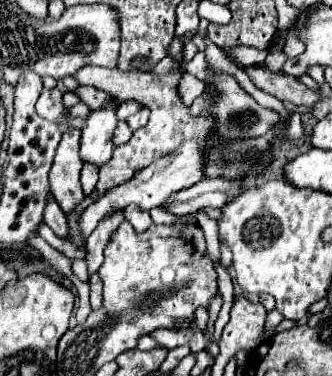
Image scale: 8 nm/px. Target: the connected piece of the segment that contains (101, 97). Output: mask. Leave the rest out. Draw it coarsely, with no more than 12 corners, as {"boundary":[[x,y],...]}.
{"boundary":[[78,87],[76,93],[92,109],[104,107],[110,93],[96,87]]}

